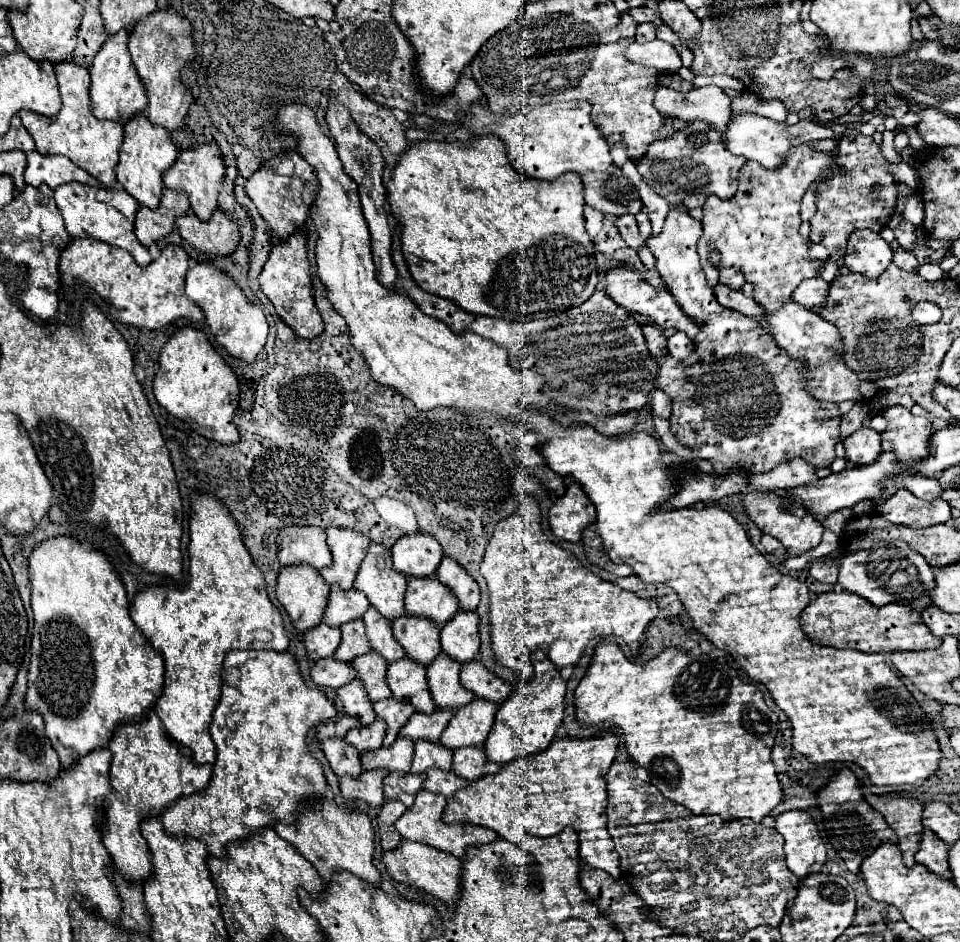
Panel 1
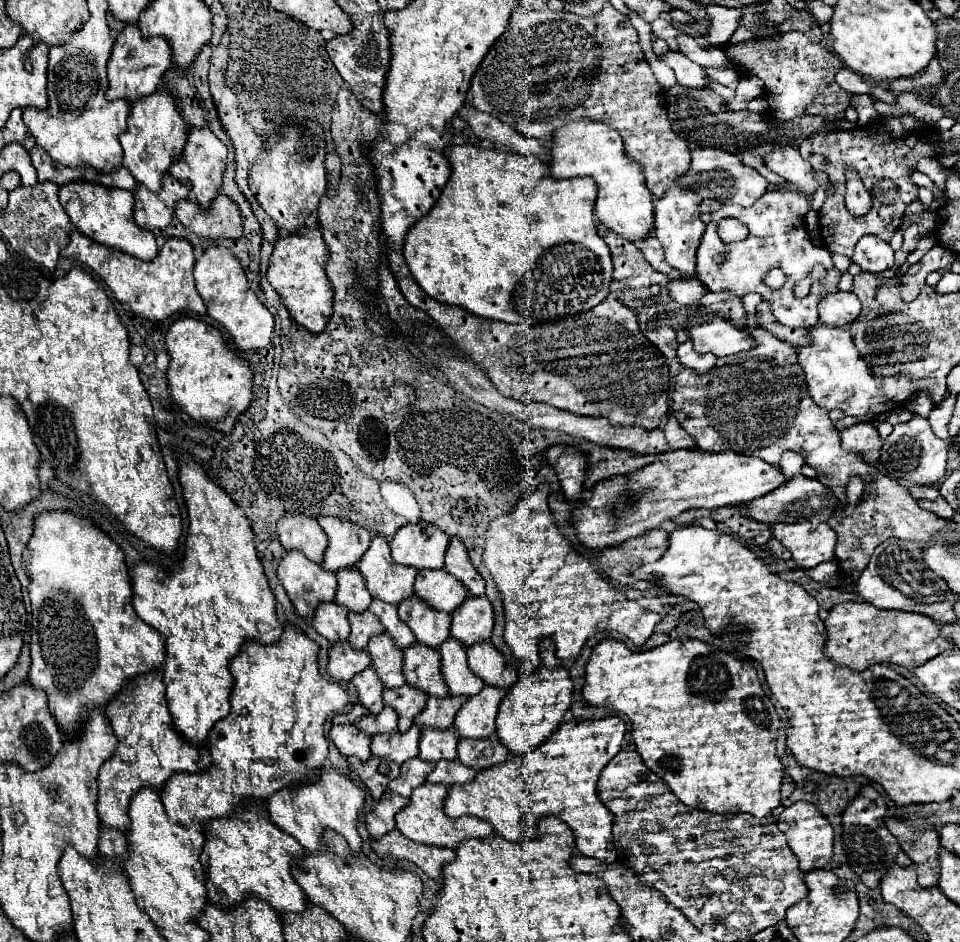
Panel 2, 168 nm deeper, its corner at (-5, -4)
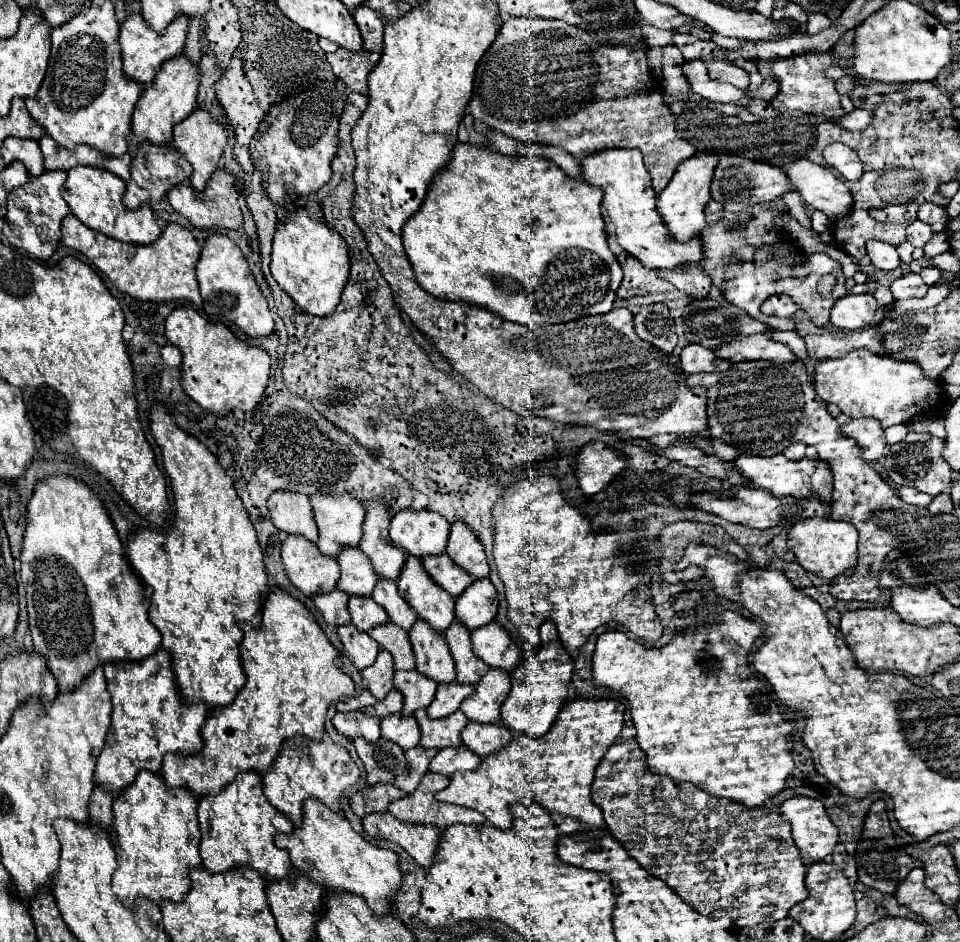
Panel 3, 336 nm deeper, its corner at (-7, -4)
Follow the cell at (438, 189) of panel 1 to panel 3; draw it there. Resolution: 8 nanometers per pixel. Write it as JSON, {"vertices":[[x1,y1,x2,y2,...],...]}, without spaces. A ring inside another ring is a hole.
{"vertices":[[457,143,453,157,447,167,433,179,427,199,421,209,403,225,403,245,405,253,413,265,417,283,431,295,443,301,463,301,469,305,477,305,489,311,495,311,501,319,523,323,523,325,551,325,551,323,565,323,573,319,581,319,587,315,601,315,609,313,615,301,615,291,623,279,623,271,607,247,605,223,601,217,601,187,593,187,579,179,569,179,555,163,541,159,541,157,507,157,489,149,479,149,469,143]]}

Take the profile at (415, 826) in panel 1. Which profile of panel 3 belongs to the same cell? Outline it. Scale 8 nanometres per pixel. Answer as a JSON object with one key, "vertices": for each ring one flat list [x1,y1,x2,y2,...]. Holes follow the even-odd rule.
{"vertices":[[427,773,415,793,397,799,389,805,389,813,397,817,401,823,415,823,415,825,435,825,439,829,447,829,455,823,465,825,481,825,485,817,473,809,447,805,435,799,435,793,449,785,449,777]]}

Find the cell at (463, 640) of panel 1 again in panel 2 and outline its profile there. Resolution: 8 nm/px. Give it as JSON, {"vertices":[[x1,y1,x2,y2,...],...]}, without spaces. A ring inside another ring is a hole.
{"vertices":[[469,595,459,609,453,613,453,623,451,623,451,635,459,639,465,647,487,641,491,637,493,629,493,605,485,595,473,597]]}

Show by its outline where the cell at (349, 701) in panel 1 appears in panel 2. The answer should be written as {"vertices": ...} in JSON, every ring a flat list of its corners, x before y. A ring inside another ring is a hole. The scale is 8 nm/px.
{"vertices":[[367,667,351,679,359,693,359,703,369,709,369,713,379,713,383,709,383,681,379,679,375,667]]}

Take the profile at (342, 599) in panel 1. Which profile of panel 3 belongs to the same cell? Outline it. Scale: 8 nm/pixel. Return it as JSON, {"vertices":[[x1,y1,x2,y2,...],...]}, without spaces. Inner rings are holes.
{"vertices":[[343,549,337,555,337,563,341,567,341,579,337,589,355,597,371,597,373,587,377,583,377,575,371,569,369,559,361,553,361,549]]}

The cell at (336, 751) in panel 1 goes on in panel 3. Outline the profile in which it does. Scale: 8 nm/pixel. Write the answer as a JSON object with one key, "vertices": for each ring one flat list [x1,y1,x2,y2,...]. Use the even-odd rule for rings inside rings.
{"vertices":[[363,711,335,713,333,717,333,725,343,737,363,737,367,743,375,743,379,739,379,721,381,719,377,717,367,717]]}

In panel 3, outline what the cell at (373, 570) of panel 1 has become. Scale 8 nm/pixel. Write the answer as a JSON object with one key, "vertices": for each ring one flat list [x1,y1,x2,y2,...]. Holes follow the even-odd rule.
{"vertices":[[369,503,365,509,367,517,359,547,371,559,375,575,379,575,381,579,397,581,405,567,407,555,399,547,393,547,389,539,391,513,381,503]]}

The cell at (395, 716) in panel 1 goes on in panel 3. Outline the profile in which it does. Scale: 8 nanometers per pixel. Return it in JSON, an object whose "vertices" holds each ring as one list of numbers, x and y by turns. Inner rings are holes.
{"vertices":[[415,669,397,671,393,679,393,687,403,695,401,713,405,717,413,715,417,709,427,709,437,691,437,683,433,683,431,679,425,679,425,675,417,673]]}

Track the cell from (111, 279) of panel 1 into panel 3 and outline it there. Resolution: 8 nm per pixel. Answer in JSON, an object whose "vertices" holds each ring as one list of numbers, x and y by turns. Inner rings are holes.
{"vertices":[[67,215,67,219,61,225,63,231,63,245,67,245,73,251,83,253,89,263,93,263,99,271,103,271,109,281,123,293,131,295,137,301,187,301,195,305,197,309,203,307,197,277,195,277,195,265,199,261,199,247,191,231,183,229,177,223,169,223,167,229,159,235,159,239,151,245,129,245,111,237,105,237,103,233,95,233,93,229,85,227,77,217]]}

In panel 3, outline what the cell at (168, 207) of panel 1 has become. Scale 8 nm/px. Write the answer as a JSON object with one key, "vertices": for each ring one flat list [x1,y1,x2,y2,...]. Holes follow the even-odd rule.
{"vertices":[[143,143,143,145,139,145,137,155,133,157,131,181,127,183,127,193,123,197,123,203,129,209,139,209,145,201,155,205,155,203,159,203,167,197,169,189,173,189,179,183,187,181,189,175,191,175,191,163,181,153,177,153,173,147]]}

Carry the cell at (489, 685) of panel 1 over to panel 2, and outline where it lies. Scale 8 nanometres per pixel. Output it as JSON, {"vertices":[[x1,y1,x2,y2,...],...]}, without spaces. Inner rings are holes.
{"vertices":[[489,641,467,647,467,659,471,671,475,671,475,675,479,675,487,685,507,689,515,683,515,679,519,679,515,667,509,665]]}

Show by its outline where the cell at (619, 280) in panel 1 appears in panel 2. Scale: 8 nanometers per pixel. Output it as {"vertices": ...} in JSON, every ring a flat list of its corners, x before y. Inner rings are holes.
{"vertices":[[707,319,707,323,701,325,689,323,689,333,695,351,713,353,717,357,727,357,757,347,755,339,745,333,745,329,739,331,733,323,727,323,725,319]]}

